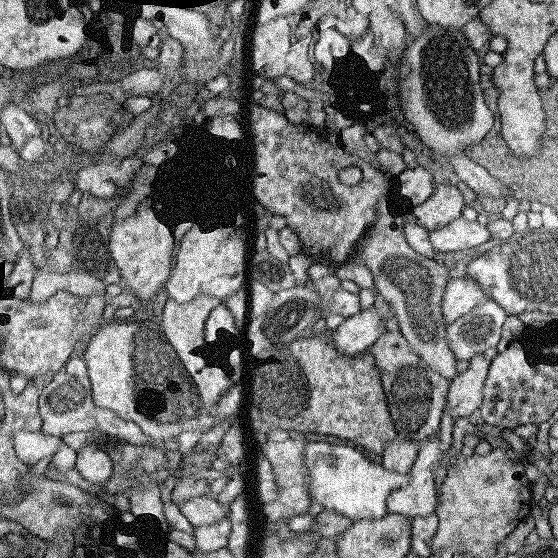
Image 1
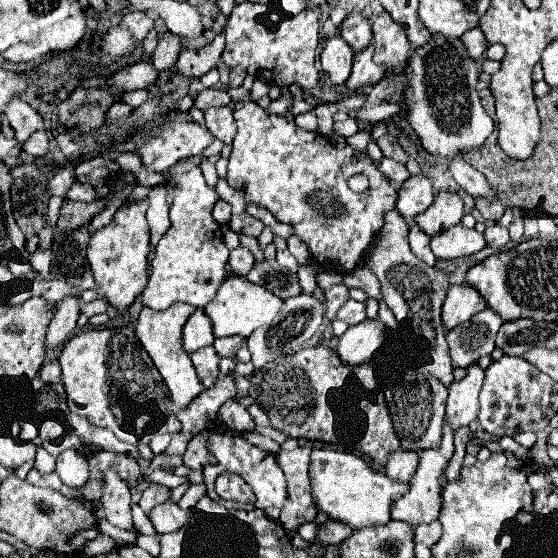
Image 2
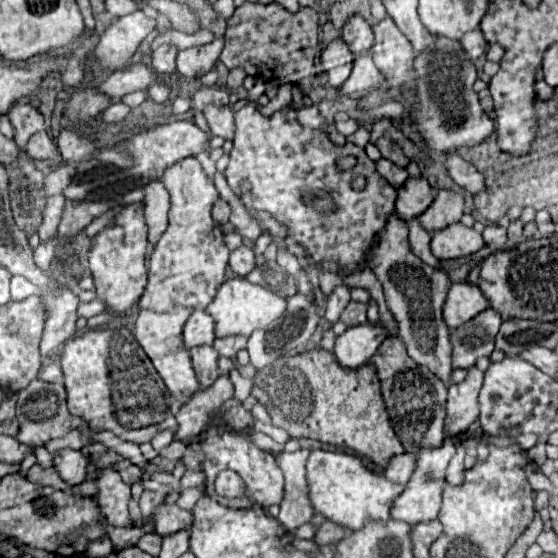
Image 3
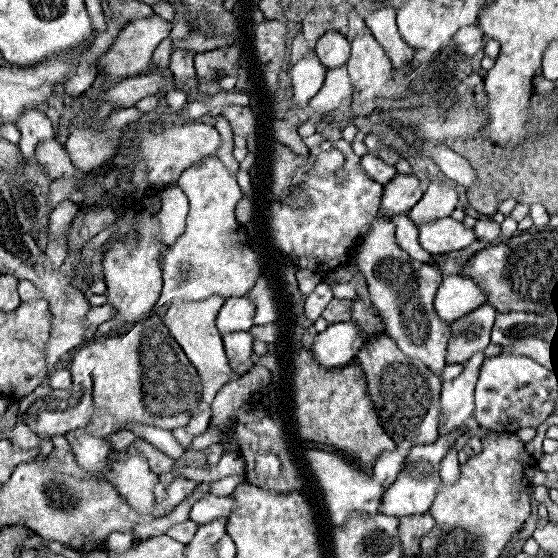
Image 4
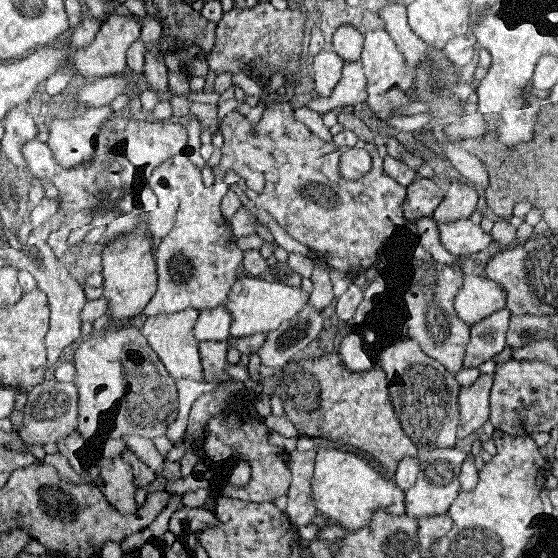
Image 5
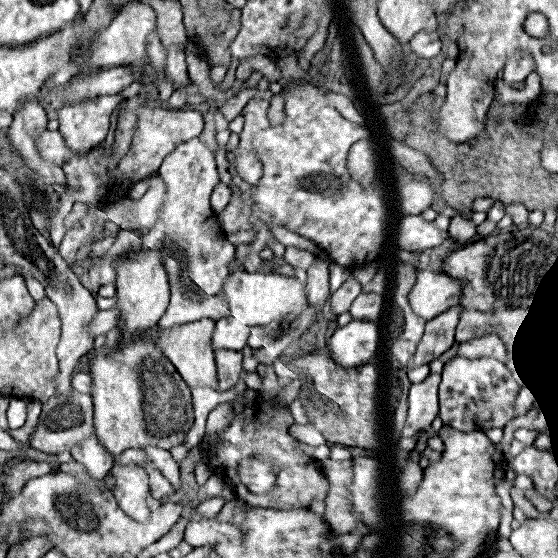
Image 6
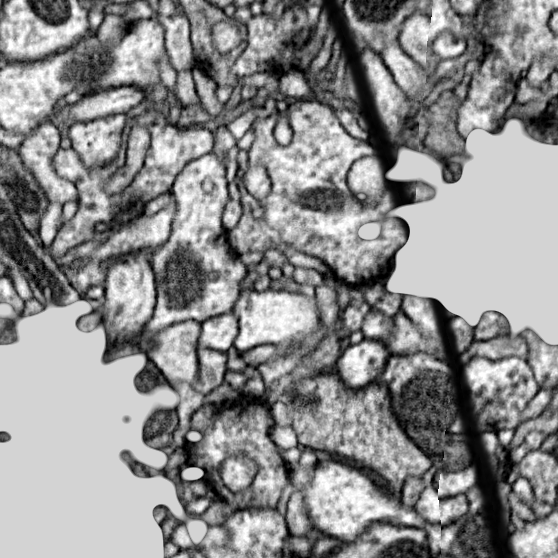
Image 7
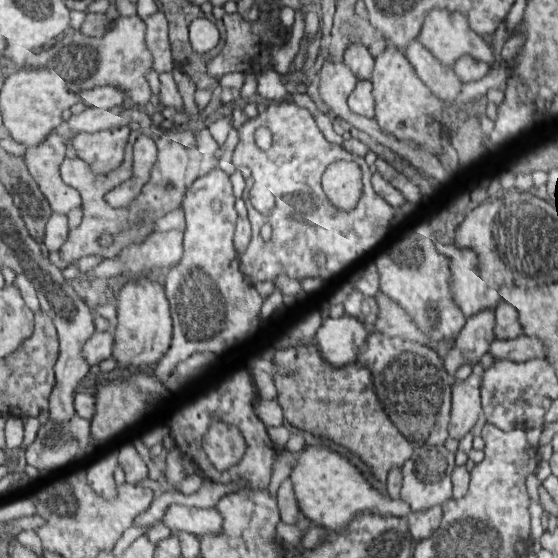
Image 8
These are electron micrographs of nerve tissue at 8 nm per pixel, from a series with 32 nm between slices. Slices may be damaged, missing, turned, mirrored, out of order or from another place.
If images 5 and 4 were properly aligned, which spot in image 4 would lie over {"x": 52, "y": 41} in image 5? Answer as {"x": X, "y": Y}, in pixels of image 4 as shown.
{"x": 72, "y": 43}

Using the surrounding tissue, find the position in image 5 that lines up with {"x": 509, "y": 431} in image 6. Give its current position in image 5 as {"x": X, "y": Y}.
{"x": 555, "y": 434}

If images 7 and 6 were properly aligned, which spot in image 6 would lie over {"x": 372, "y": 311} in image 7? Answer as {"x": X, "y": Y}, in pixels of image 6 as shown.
{"x": 364, "y": 294}

